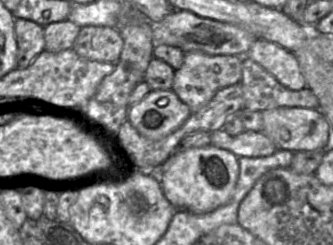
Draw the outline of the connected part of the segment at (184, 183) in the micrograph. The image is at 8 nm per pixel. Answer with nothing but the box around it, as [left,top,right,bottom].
[159,145,239,214]

